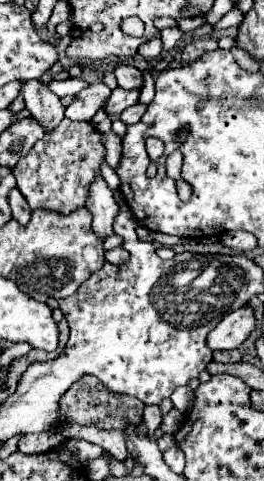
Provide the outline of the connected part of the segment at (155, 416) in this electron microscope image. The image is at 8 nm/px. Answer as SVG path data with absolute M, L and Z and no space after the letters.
M146 406L144 408L144 420L142 420L144 424L146 424L146 428L148 428L148 436L152 438L152 440L156 440L154 433L156 428L160 426L160 422L162 422L162 412L160 412L160 408L158 406Z

